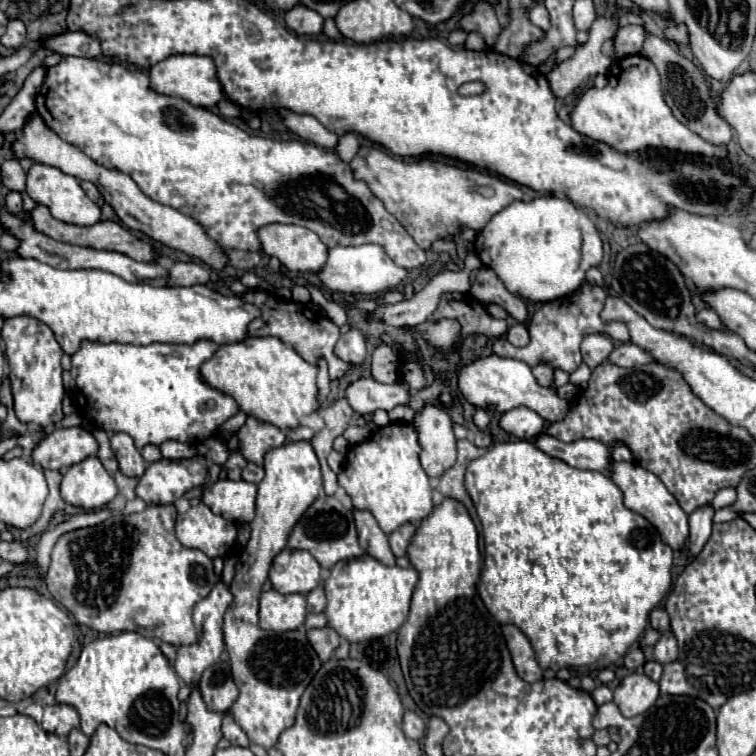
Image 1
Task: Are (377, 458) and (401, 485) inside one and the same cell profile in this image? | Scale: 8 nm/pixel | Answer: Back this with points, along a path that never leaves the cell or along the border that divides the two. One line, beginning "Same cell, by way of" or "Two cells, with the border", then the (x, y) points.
Same cell, by way of (395, 467)

